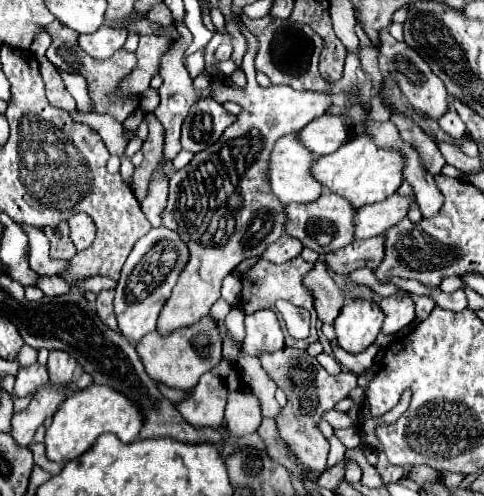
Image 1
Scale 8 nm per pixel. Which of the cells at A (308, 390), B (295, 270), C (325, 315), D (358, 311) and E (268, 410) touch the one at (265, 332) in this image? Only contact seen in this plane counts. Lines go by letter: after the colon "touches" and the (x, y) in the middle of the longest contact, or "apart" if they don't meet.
A: touches (270, 352)
B: touches (254, 311)
C: apart
D: apart
E: touches (249, 355)

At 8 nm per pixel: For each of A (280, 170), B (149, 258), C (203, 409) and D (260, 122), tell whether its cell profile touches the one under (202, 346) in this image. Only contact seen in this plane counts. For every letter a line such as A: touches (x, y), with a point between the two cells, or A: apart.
A: apart
B: touches (145, 336)
C: touches (202, 375)
D: touches (179, 328)

